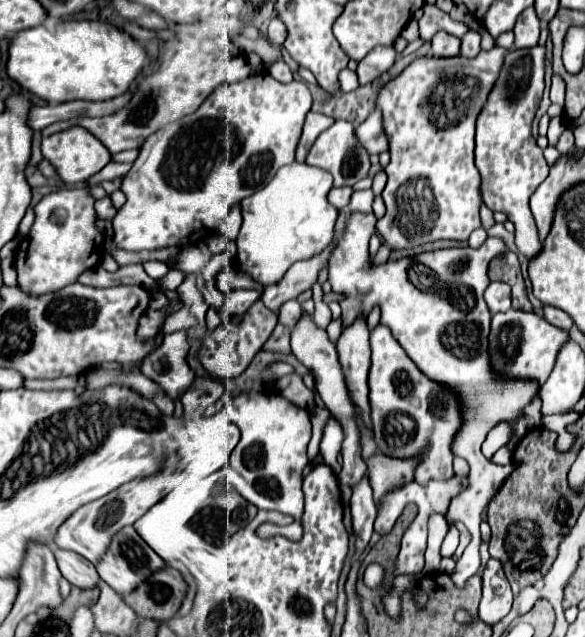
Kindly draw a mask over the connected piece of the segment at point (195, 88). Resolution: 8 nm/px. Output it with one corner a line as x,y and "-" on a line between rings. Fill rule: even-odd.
175,25
173,29
177,35
175,39
163,43
159,69
139,81
139,87
135,89
135,105
129,105
109,117
79,119
79,125
91,131
111,155
125,149
139,149
149,135
167,123
195,113
211,91
215,91
215,87
223,83
237,83
249,75
245,57
235,49
227,35
203,37
199,35
199,29
185,25

